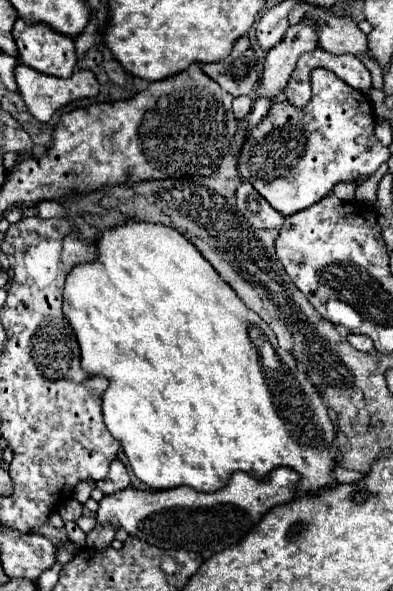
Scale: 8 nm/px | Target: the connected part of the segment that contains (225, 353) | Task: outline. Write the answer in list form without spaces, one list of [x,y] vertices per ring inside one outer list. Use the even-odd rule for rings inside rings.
[[[128,222],[124,226],[104,230],[98,240],[98,260],[88,262],[88,264],[78,264],[66,278],[64,314],[66,314],[68,322],[72,324],[72,330],[78,338],[80,352],[82,352],[82,368],[90,374],[102,374],[110,382],[110,386],[102,398],[104,424],[106,424],[108,432],[120,440],[136,478],[142,484],[146,484],[148,488],[168,490],[168,488],[176,488],[176,486],[190,486],[196,490],[220,490],[228,484],[228,480],[234,472],[244,470],[246,474],[254,476],[256,480],[266,480],[270,470],[274,470],[278,466],[288,466],[300,474],[298,490],[302,494],[318,494],[320,490],[336,484],[336,480],[332,478],[332,470],[338,464],[342,454],[330,452],[330,448],[334,446],[334,438],[336,438],[336,426],[334,426],[334,422],[328,414],[328,406],[320,398],[318,390],[312,386],[308,376],[296,368],[294,356],[288,350],[278,346],[276,336],[270,330],[270,326],[238,298],[238,294],[230,288],[228,282],[222,280],[222,276],[198,252],[198,248],[192,242],[188,242],[182,234],[178,234],[176,230],[166,228],[166,226],[148,224],[148,222]],[[250,328],[258,328],[268,338],[268,342],[272,344],[272,348],[280,360],[278,370],[268,370],[266,366],[262,366],[260,352],[252,344],[250,334],[248,334]]]

